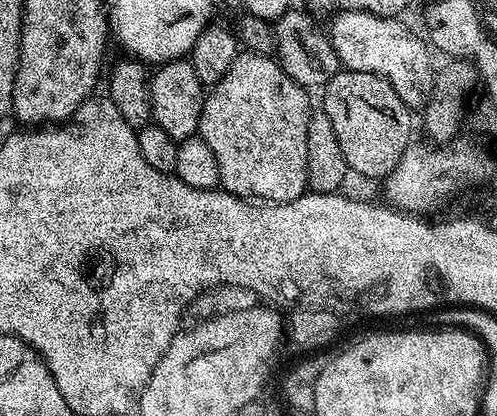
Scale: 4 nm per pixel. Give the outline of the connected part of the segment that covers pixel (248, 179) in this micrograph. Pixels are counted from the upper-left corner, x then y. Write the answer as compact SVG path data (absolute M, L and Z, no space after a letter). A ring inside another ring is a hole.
M246 50L238 53L231 69L208 88L197 130L207 141L215 161L219 161L220 186L233 195L248 197L254 201L286 203L306 194L307 177L307 121L311 104L310 92L292 79L276 58L257 55Z

